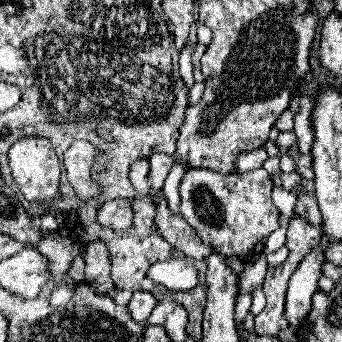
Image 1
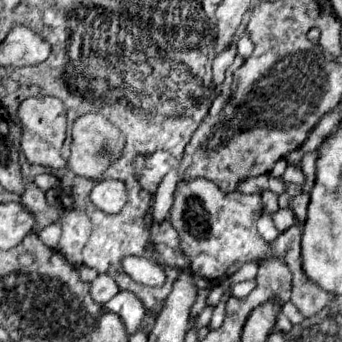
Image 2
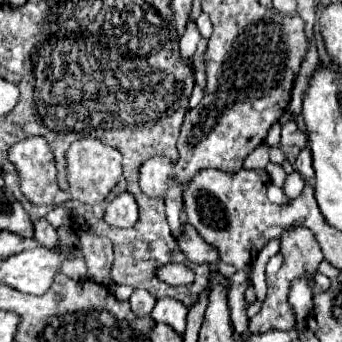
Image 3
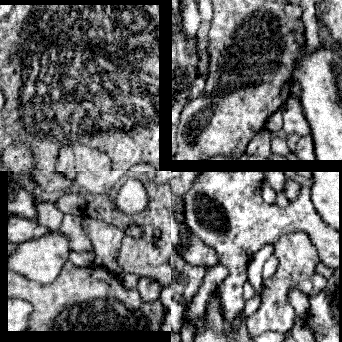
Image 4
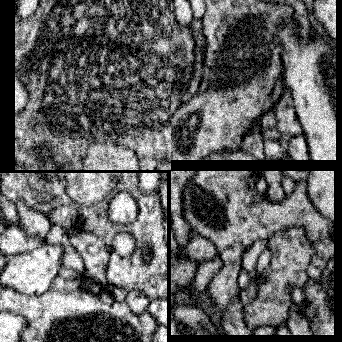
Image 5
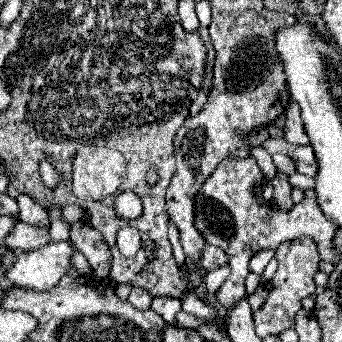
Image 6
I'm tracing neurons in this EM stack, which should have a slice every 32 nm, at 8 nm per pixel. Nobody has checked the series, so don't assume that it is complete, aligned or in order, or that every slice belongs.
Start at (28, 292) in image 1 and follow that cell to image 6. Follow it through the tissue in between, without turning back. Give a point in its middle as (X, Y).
(40, 270)

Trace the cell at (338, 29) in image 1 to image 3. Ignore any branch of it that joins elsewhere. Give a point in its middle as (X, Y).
(340, 26)

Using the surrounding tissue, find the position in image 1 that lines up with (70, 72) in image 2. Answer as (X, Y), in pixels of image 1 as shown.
(45, 107)

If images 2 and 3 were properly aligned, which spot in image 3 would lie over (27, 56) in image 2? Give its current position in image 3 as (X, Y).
(0, 105)

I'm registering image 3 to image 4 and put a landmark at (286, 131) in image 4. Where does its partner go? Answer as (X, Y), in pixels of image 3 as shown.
(285, 143)

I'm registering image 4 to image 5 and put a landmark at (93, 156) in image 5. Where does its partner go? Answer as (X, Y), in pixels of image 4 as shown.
(67, 161)

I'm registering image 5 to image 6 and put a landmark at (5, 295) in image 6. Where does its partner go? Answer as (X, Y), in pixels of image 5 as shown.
(1, 297)

